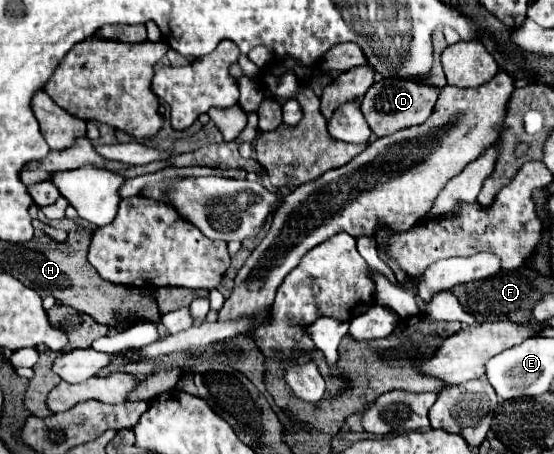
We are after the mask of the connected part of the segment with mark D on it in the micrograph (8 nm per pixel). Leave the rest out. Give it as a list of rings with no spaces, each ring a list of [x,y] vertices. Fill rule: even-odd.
[[[382,77],[366,91],[366,95],[360,101],[360,109],[362,109],[370,129],[378,137],[384,137],[384,135],[392,135],[400,129],[424,123],[432,115],[438,95],[440,95],[440,87],[434,87],[428,83],[420,83],[420,81],[404,79],[404,77]]]

